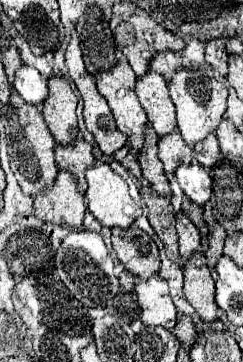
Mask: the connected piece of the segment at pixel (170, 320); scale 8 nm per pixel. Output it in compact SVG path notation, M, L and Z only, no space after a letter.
M157 274L147 280L137 278L135 292L143 324L153 324L173 330L177 320L177 310L173 306L173 300L169 296L169 286L165 286L165 280Z

